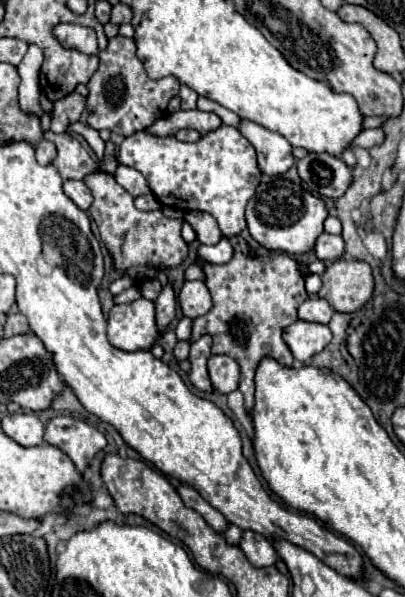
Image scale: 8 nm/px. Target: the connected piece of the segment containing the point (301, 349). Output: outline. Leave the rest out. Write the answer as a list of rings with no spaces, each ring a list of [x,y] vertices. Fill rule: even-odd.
[[[296,321],[284,329],[284,341],[290,347],[294,359],[306,363],[332,341],[332,331],[322,323]]]

